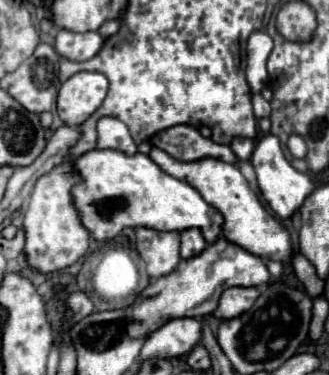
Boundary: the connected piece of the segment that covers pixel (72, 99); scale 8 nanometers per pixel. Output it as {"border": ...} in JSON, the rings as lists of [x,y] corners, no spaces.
{"border":[[[80,71],[62,83],[58,91],[58,117],[70,125],[82,125],[104,101],[108,79],[98,71]]]}

